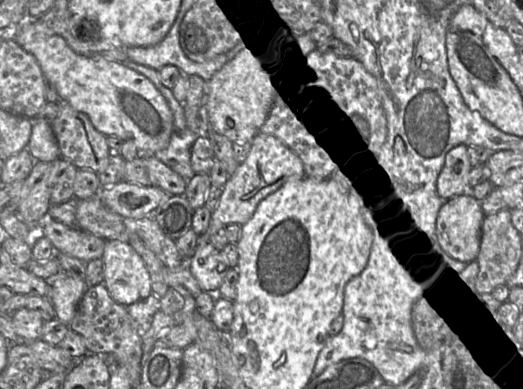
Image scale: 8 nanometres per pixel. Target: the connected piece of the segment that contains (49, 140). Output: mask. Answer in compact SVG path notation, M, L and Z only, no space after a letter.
M33 120L27 150L35 161L52 162L62 158L52 126L43 120Z

